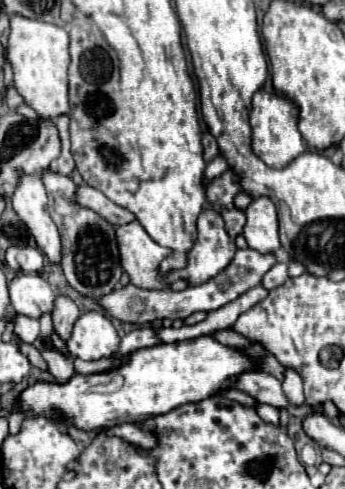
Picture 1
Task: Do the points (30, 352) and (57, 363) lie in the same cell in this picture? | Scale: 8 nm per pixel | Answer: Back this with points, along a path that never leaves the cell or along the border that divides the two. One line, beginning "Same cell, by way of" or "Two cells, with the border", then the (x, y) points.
Two cells, with the border (32, 344), (35, 348), (37, 348), (37, 350), (42, 354), (42, 357), (45, 359), (47, 370)

